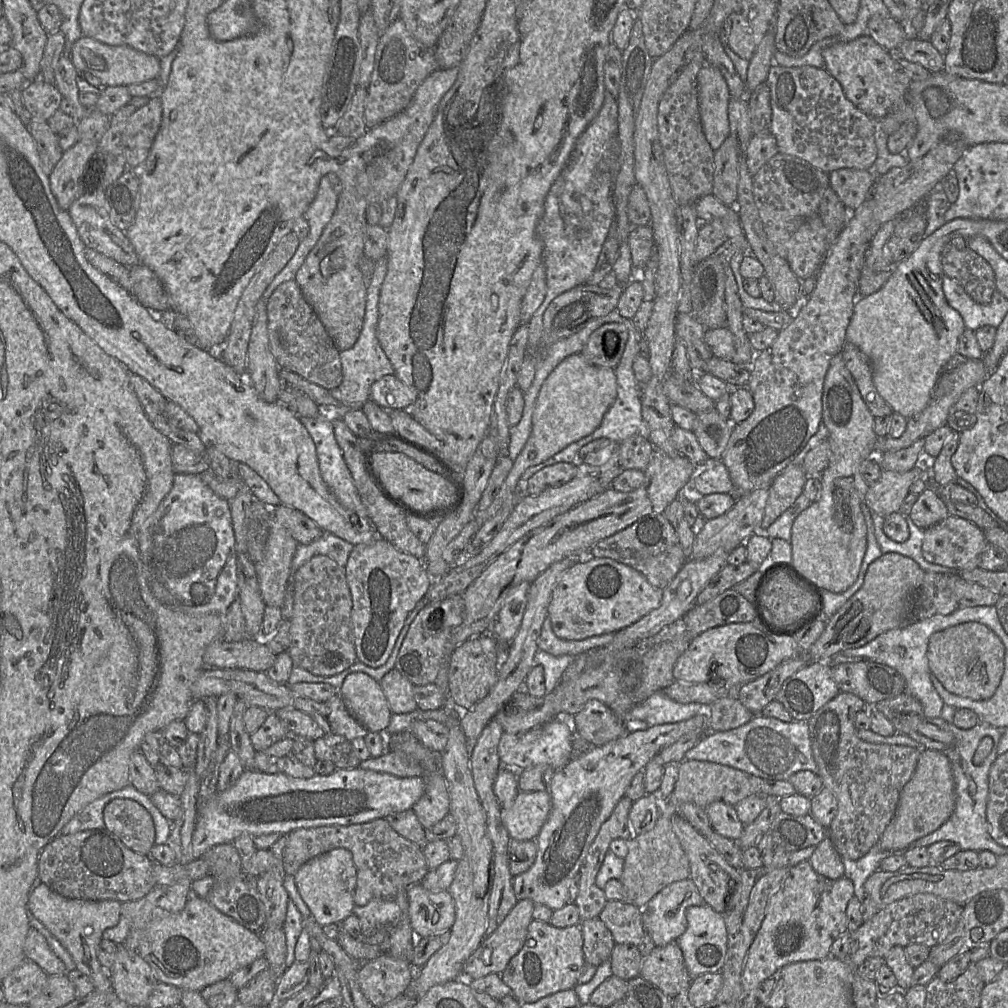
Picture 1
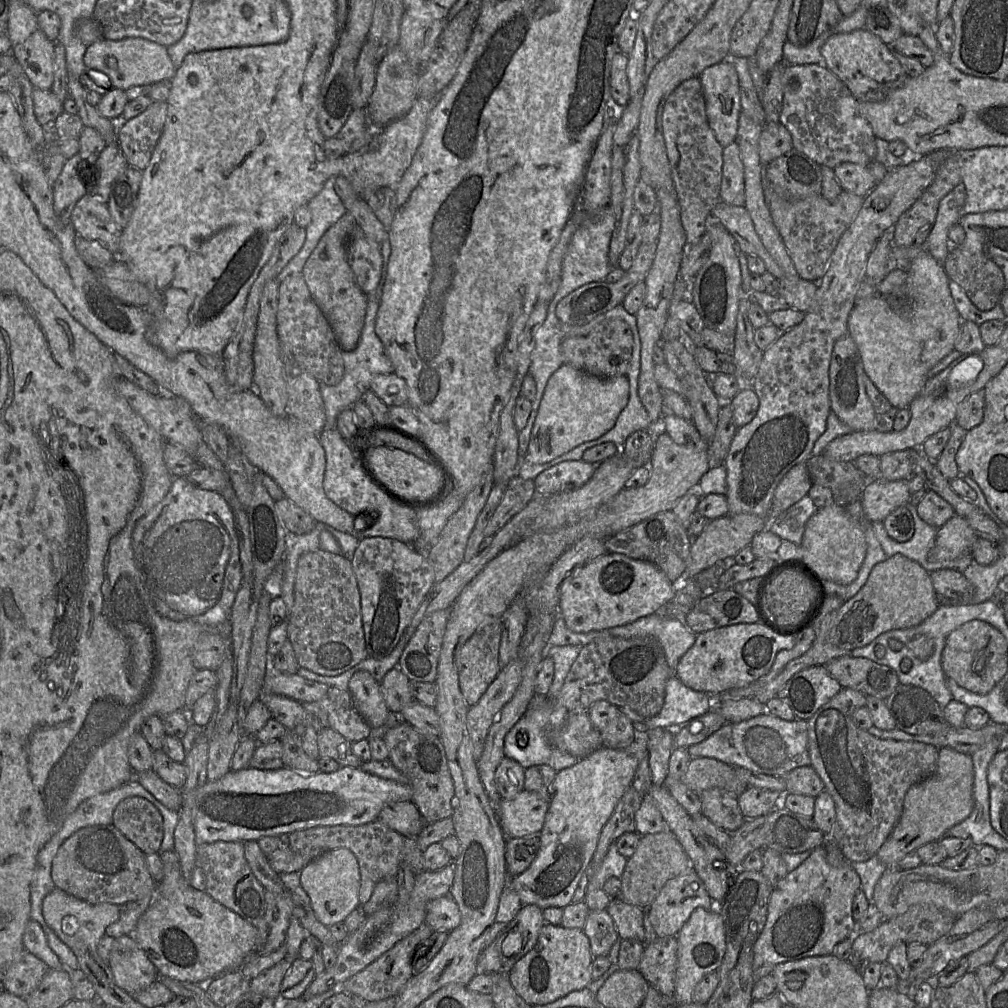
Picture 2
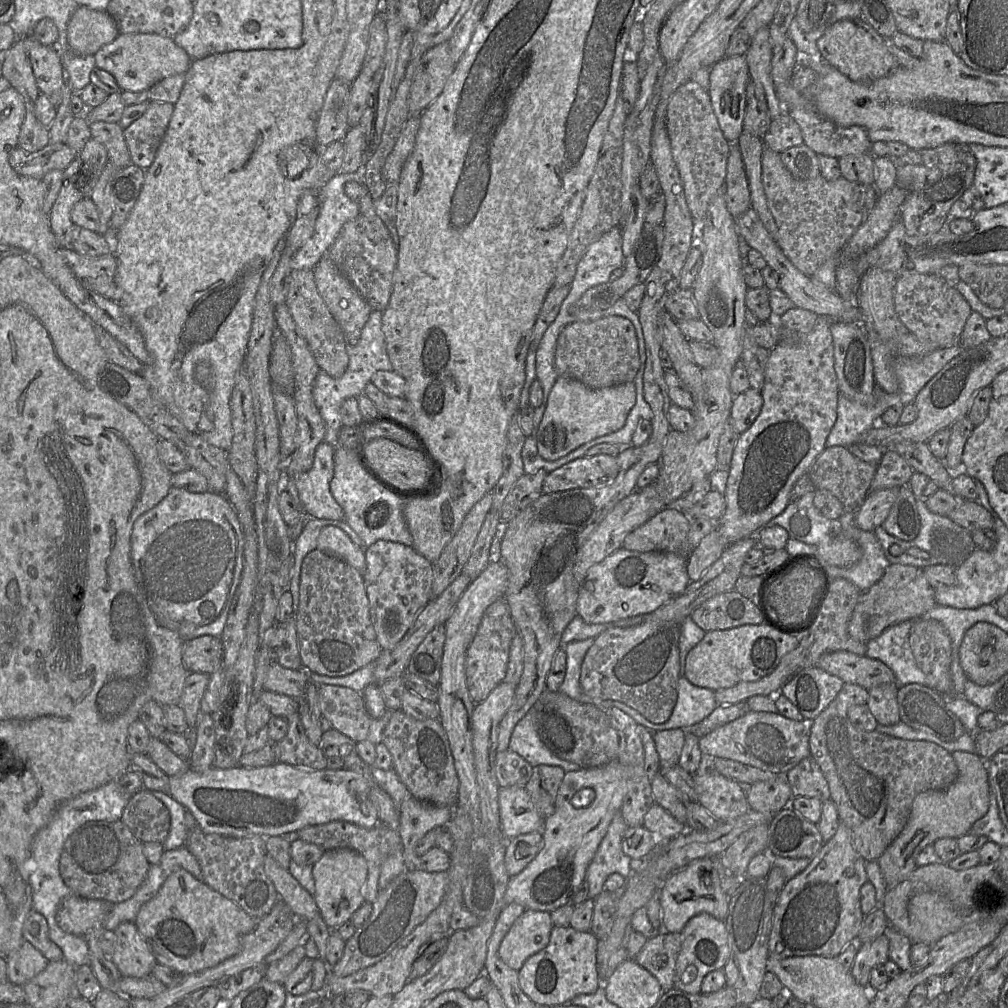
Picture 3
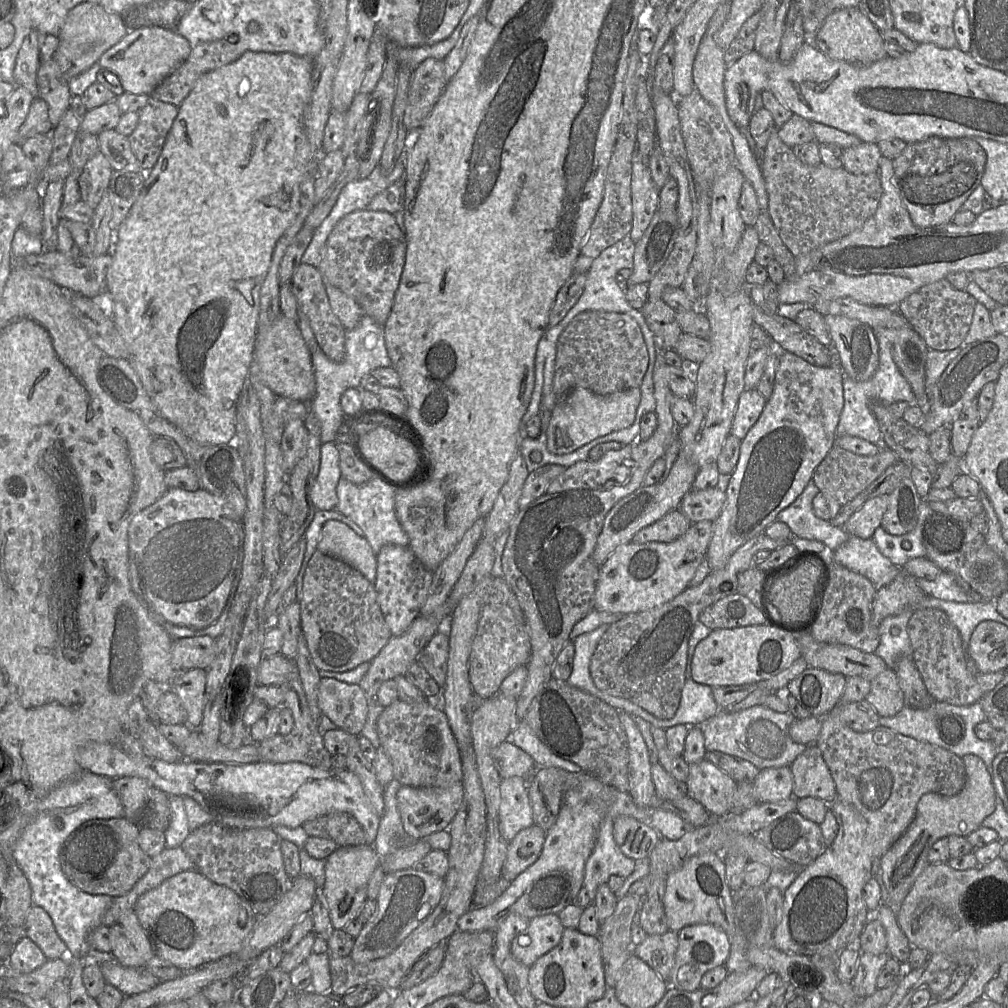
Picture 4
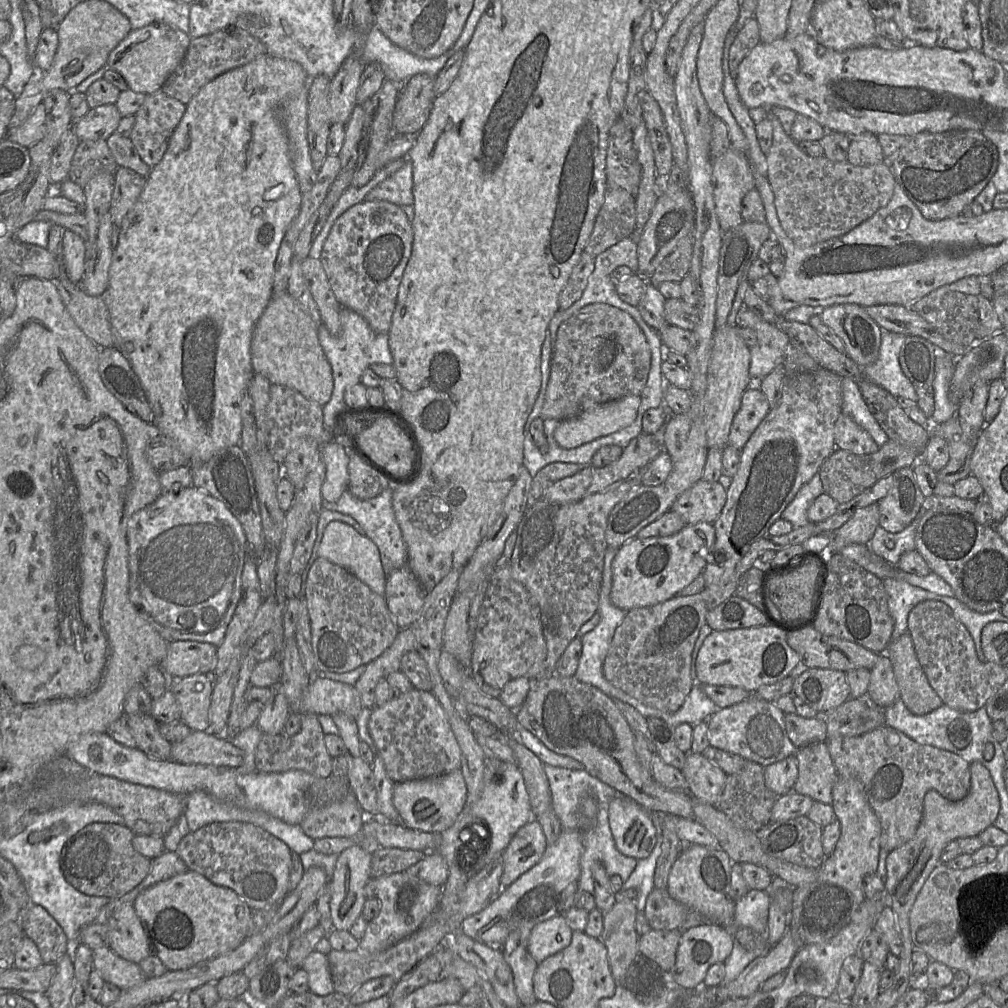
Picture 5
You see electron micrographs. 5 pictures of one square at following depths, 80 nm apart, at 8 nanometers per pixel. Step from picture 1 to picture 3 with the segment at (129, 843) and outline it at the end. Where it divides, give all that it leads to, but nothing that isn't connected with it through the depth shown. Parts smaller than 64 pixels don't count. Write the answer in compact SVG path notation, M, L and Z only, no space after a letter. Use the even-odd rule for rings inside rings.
M145 788L130 798L120 820L141 843L160 842L163 844L170 828L168 809Z

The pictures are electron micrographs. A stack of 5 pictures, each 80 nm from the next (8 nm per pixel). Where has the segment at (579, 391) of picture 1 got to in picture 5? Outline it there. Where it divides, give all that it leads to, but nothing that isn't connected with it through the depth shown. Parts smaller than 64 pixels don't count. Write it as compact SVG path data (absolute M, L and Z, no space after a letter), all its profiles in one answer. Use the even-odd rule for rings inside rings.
M639 395L624 396L605 403L585 404L577 416L560 420L554 431L554 439L560 447L572 449L617 432L635 421L640 404L641 397Z

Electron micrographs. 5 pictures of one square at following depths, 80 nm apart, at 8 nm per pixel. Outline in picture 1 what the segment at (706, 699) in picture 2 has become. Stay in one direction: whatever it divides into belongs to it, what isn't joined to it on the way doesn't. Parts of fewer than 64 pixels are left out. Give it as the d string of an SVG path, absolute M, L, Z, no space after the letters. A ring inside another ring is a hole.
M660 690L630 710L624 719L625 734L646 730L653 725L684 721L705 709L696 702L676 702Z

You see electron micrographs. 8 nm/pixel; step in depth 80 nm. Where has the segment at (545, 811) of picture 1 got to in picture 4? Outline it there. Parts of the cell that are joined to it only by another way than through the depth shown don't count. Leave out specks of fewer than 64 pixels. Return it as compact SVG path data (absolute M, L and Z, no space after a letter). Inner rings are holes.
M514 776L500 782L499 830L507 843L521 830L534 824L527 780Z

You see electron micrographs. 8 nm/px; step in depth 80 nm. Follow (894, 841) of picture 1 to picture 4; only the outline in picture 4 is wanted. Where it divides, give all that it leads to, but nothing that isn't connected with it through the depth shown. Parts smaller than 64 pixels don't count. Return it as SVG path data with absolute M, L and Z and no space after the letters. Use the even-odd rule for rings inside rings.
M974 754L962 757L966 769L966 783L964 788L954 796L937 793L926 793L917 803L916 814L903 835L880 859L882 878L887 889L885 904L895 915L912 888L916 879L930 865L928 852L939 839L951 835L968 836L977 830L983 820L989 816L996 806L996 791L992 777L982 759Z

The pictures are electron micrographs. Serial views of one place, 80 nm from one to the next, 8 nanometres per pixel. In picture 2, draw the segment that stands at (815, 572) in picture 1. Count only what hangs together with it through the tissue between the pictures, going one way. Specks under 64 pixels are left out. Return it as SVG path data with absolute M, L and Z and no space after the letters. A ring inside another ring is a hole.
M847 334L834 345L829 366L829 397L831 411L851 427L853 432L874 429L875 411L865 388L866 375L855 341ZM834 502L818 508L807 521L799 547L803 561L824 581L848 585L857 578L866 556L865 532L860 523L848 514L845 506Z

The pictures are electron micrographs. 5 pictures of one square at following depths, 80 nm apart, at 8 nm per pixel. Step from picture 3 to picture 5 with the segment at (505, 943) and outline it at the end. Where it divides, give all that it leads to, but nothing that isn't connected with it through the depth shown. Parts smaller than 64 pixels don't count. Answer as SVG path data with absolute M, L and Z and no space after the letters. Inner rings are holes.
M555 916L535 925L530 933L527 950L539 964L568 947L573 930L564 916Z

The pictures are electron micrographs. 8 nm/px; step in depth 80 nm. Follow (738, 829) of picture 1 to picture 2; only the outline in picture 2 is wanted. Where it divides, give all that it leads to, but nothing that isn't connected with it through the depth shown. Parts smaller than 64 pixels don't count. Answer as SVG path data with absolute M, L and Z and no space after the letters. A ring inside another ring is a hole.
M711 788L702 791L699 796L701 813L727 832L735 832L746 820L738 804L738 795L720 788Z

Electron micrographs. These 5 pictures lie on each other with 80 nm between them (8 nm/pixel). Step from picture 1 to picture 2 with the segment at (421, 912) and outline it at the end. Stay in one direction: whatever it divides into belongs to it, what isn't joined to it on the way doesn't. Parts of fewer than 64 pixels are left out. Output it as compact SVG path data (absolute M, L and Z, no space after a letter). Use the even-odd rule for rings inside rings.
M450 895L430 901L426 907L426 923L433 931L450 932L459 926L461 914Z

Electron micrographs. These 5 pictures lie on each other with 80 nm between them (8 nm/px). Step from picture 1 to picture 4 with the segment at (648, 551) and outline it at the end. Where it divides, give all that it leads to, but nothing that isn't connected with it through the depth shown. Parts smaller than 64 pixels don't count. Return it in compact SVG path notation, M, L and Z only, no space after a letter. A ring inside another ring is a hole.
M679 509L673 510L655 523L638 531L631 543L671 543L684 535L691 526L689 519Z

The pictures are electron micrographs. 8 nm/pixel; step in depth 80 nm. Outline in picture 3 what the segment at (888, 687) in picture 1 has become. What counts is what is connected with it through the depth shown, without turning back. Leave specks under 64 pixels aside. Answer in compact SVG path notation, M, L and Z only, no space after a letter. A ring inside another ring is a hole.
M848 651L824 654L816 667L837 676L844 683L857 684L867 690L896 681L892 670L882 661Z

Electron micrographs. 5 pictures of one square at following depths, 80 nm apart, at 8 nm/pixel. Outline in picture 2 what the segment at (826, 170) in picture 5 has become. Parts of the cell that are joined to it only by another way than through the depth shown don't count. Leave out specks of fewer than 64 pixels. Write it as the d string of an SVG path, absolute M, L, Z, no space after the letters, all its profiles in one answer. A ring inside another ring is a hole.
M770 188L764 196L772 220L793 262L797 275L817 282L826 273L831 255L837 243L860 210L864 197L841 191L835 200L827 200L821 194L802 200L787 202L780 199Z

